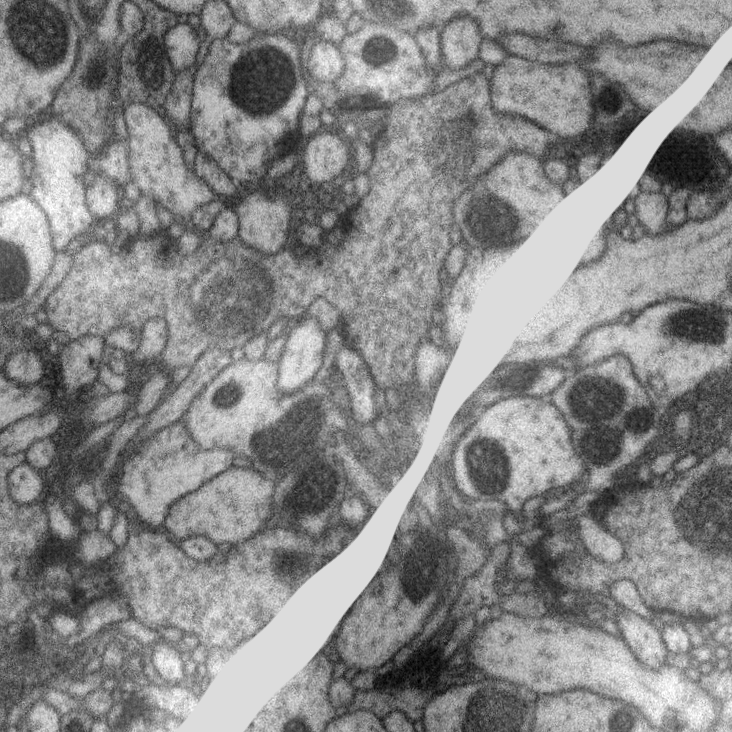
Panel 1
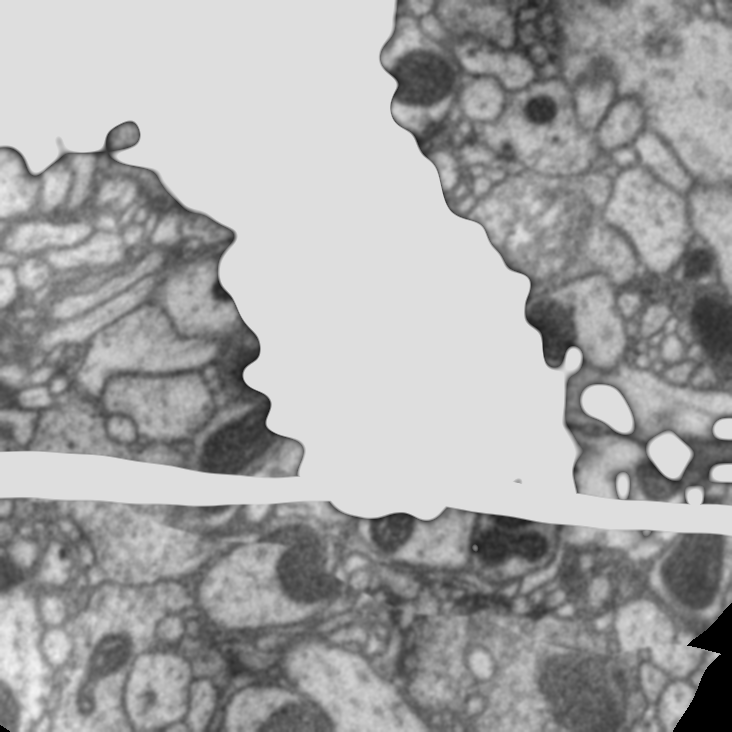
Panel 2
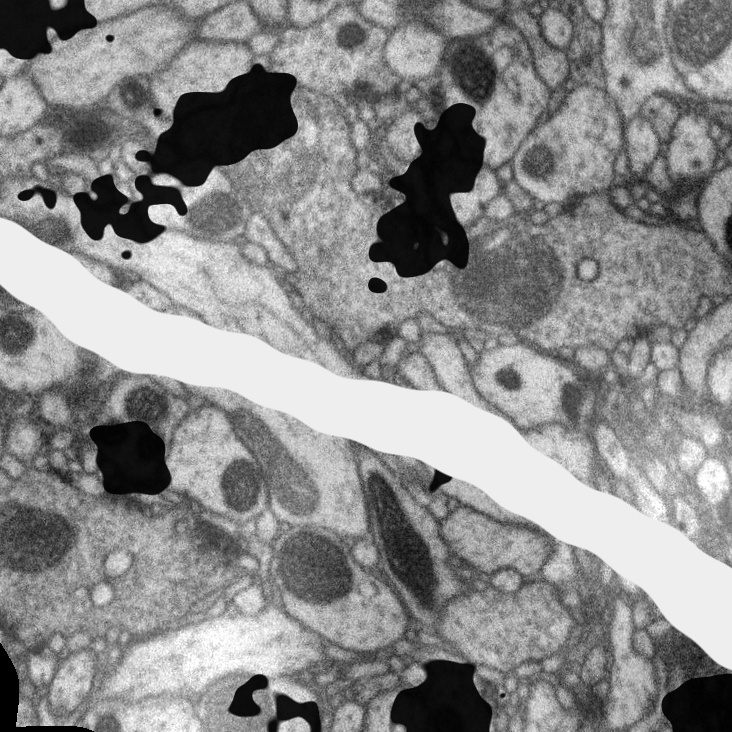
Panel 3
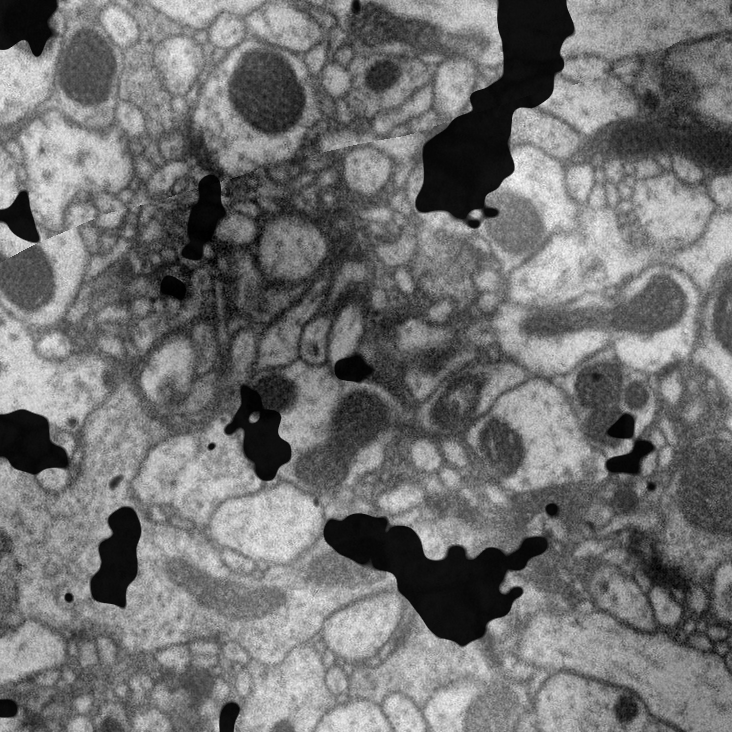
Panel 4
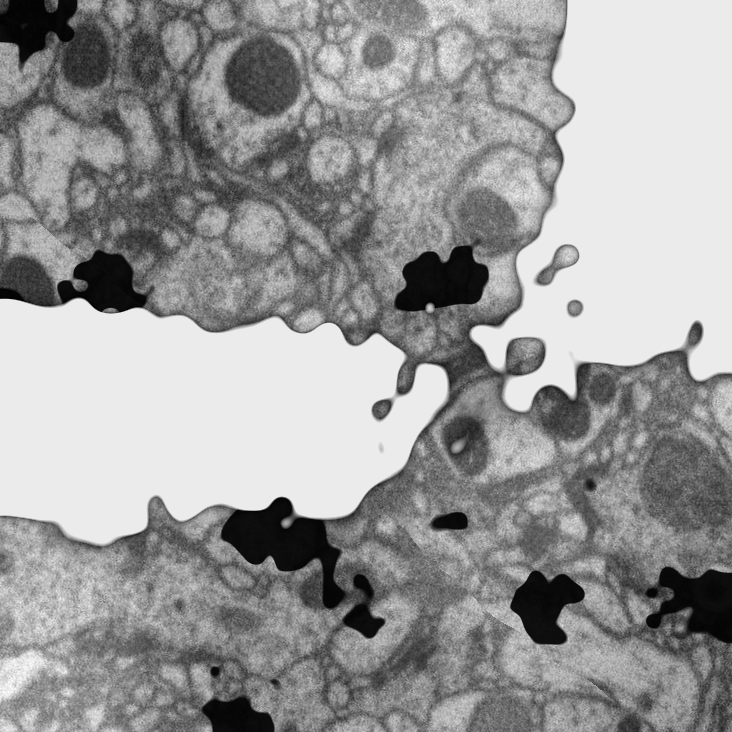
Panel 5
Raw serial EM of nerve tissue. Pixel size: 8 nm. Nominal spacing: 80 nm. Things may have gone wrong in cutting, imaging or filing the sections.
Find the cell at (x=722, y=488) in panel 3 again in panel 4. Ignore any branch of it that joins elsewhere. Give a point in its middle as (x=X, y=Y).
(x=55, y=475)

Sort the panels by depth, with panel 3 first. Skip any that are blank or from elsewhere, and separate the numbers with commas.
3, 2, 1, 5, 4

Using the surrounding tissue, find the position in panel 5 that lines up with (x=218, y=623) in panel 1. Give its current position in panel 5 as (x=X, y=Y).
(x=256, y=651)

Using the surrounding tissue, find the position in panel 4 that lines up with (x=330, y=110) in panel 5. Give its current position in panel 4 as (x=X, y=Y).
(x=332, y=129)

